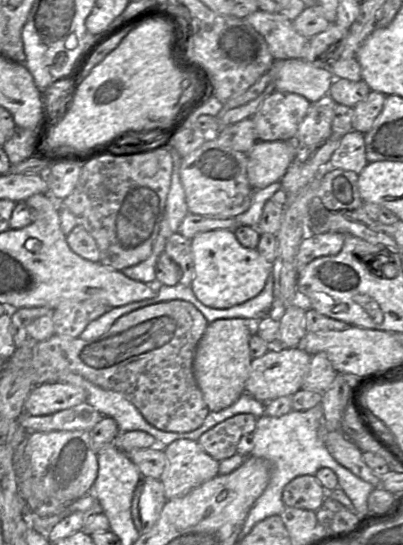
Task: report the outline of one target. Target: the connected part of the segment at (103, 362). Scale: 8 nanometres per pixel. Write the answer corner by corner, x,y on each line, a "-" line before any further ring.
171,300
125,314
103,335
88,341
55,334
47,340
34,343
29,360
29,380
32,387
36,387
61,382
62,377
71,373
78,374
94,385
125,395
146,421
157,429
175,433
191,432
199,428
210,413
193,374
195,350
208,324
202,313
190,302

